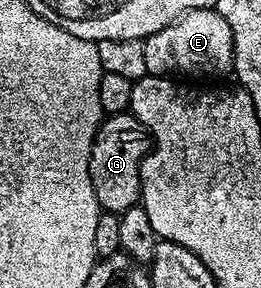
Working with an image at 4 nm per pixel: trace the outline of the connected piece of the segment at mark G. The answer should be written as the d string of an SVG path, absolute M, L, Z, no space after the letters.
M131 113L110 114L97 129L91 148L89 171L97 203L102 211L120 212L141 201L141 162L151 149L149 131Z

